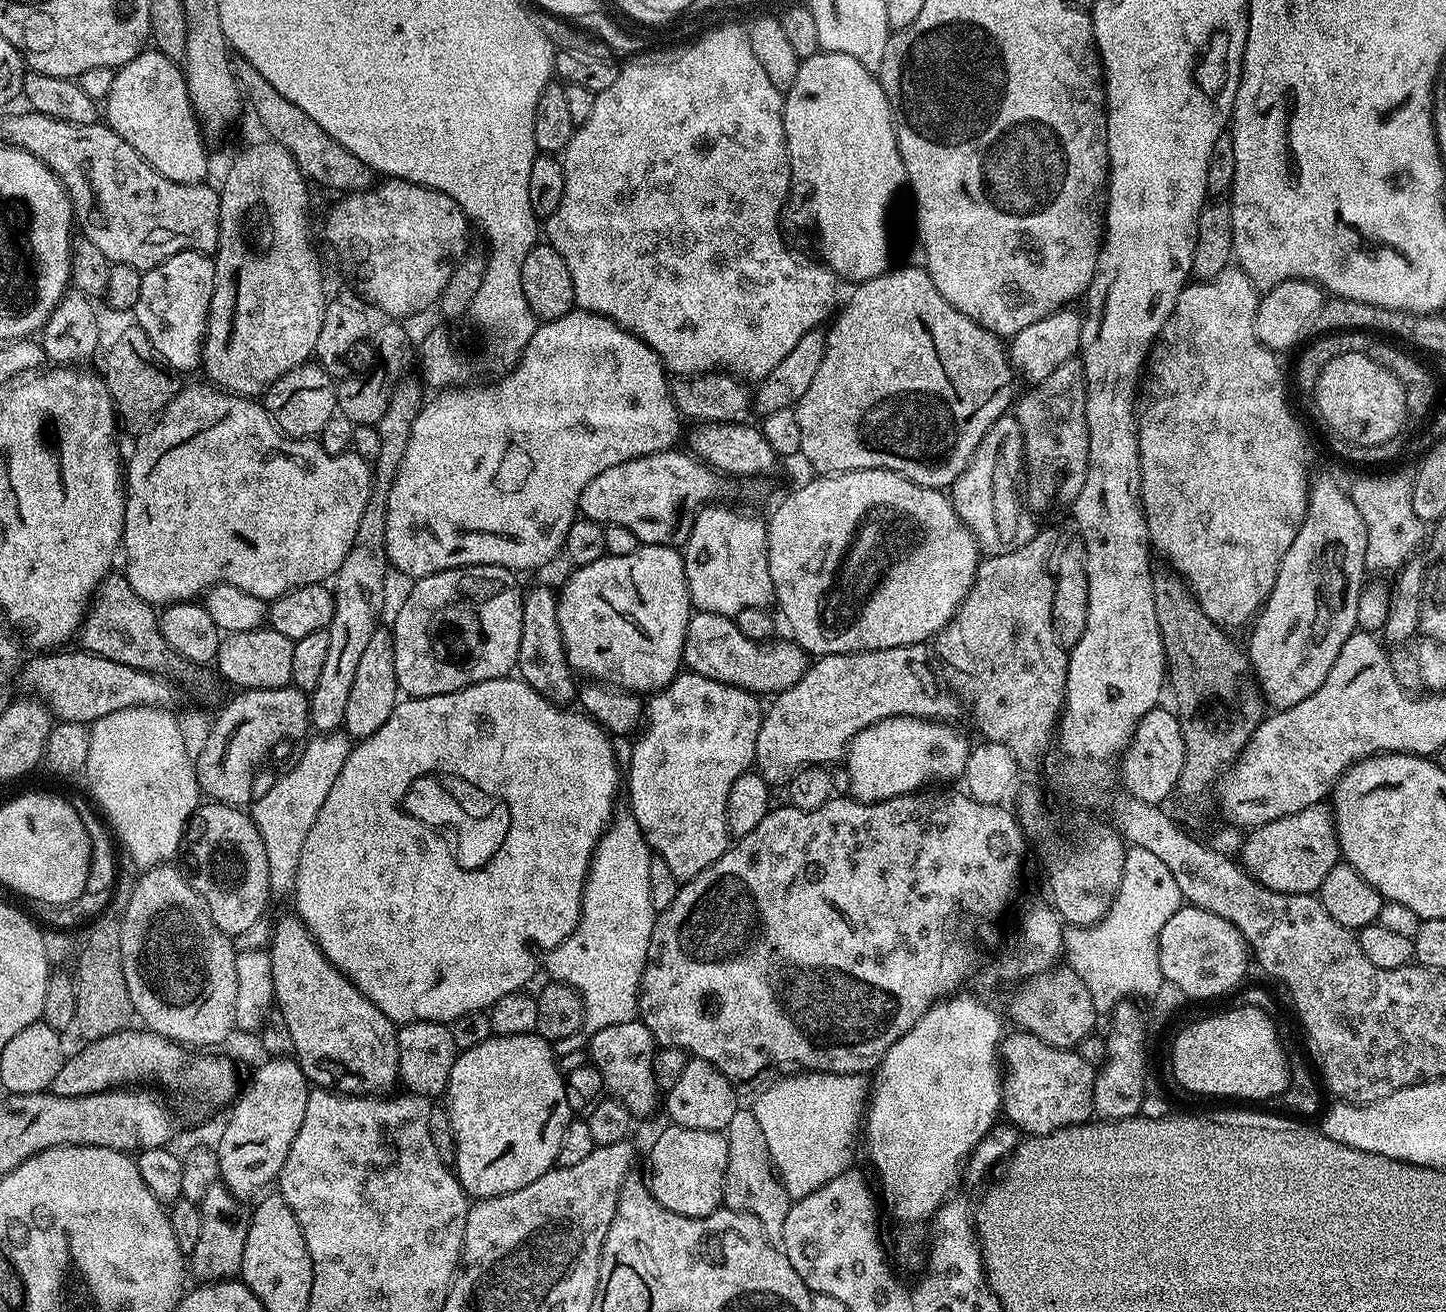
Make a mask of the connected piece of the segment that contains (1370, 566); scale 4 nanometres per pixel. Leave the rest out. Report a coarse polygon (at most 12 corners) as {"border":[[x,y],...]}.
{"border":[[1380,474],[1350,495],[1365,571],[1397,573],[1424,536],[1413,479]]}

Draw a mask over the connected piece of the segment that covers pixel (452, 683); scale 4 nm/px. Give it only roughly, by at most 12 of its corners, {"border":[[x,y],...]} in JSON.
{"border":[[497,564],[419,577],[390,624],[405,697],[516,668],[522,588]]}

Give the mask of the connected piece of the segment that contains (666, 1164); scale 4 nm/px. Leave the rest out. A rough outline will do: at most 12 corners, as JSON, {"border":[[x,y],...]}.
{"border":[[667,1126],[646,1183],[666,1210],[724,1203],[724,1132]]}

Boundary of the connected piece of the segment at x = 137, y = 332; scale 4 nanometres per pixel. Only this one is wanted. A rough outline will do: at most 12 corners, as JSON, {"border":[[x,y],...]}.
{"border":[[139,326],[118,333],[102,379],[123,431],[148,431],[180,393]]}

